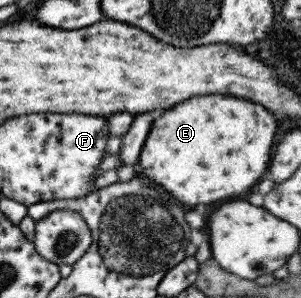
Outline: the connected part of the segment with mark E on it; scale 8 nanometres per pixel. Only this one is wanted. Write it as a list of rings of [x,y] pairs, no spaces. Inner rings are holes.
[[[206,95],[190,97],[153,121],[139,164],[142,173],[162,185],[184,205],[214,203],[250,191],[270,163],[278,123],[274,115],[252,101]]]

